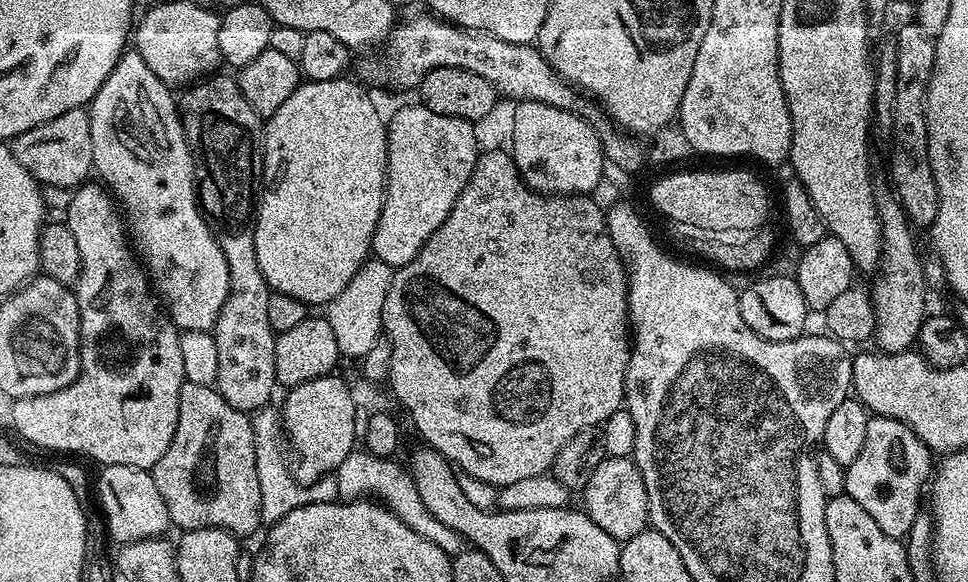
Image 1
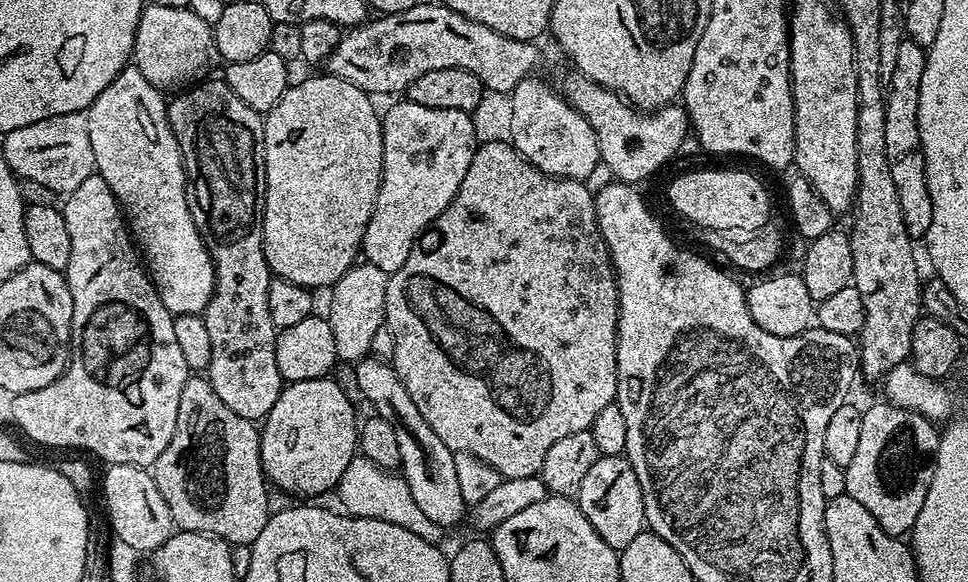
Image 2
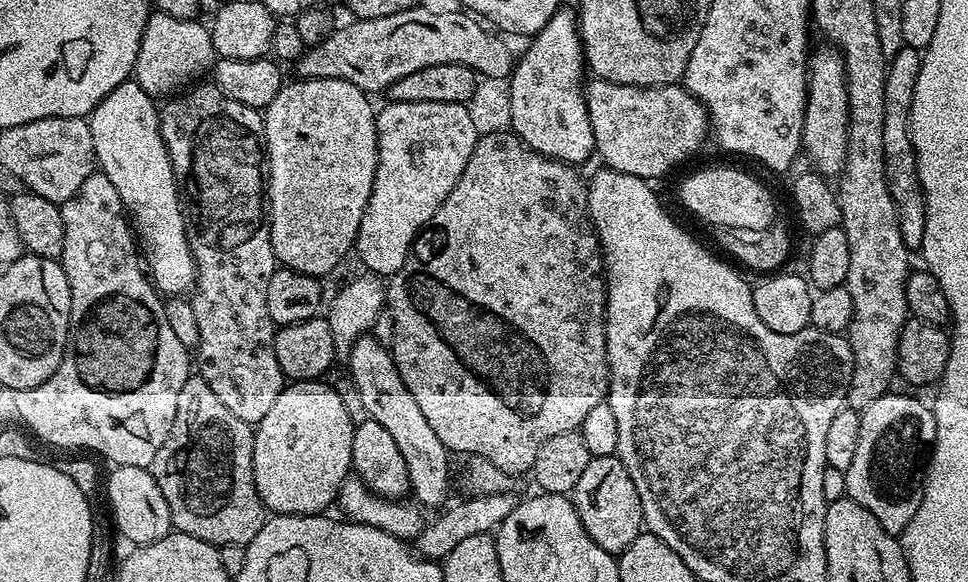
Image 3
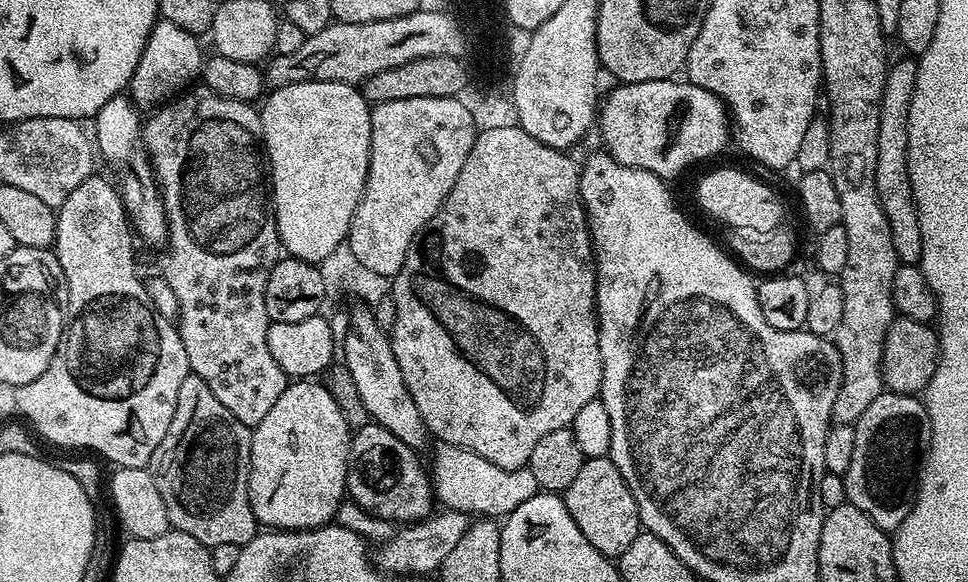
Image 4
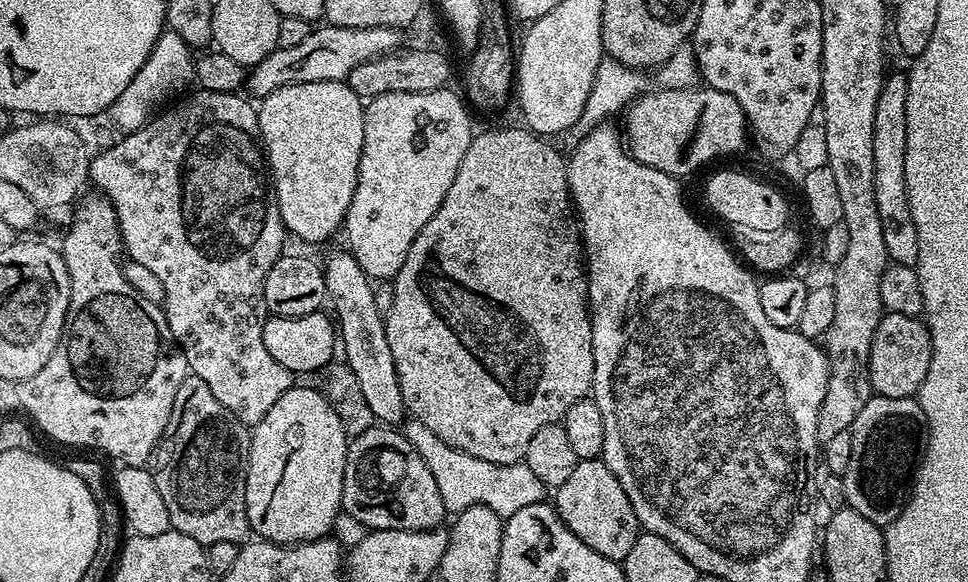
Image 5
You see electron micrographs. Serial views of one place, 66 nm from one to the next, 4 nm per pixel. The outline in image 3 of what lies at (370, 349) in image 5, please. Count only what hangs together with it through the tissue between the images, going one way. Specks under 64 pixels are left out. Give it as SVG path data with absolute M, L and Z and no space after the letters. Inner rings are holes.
M370 334L362 335L349 350L346 363L348 363L347 375L362 397L362 406L366 406L368 419L378 422L378 426L383 426L393 436L398 450L402 450L402 458L406 458L408 483L411 495L413 497L416 495L415 503L425 509L443 509L450 500L448 497L450 450L444 445L442 438L434 434L430 422L426 422L418 402L414 402L414 394L406 390L406 382L402 382L402 374L398 374L398 366L394 362L389 345L378 342Z

